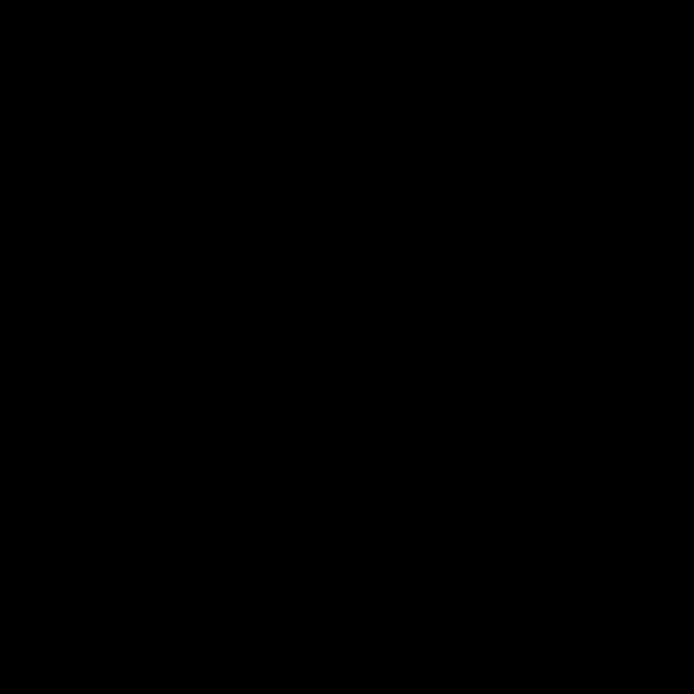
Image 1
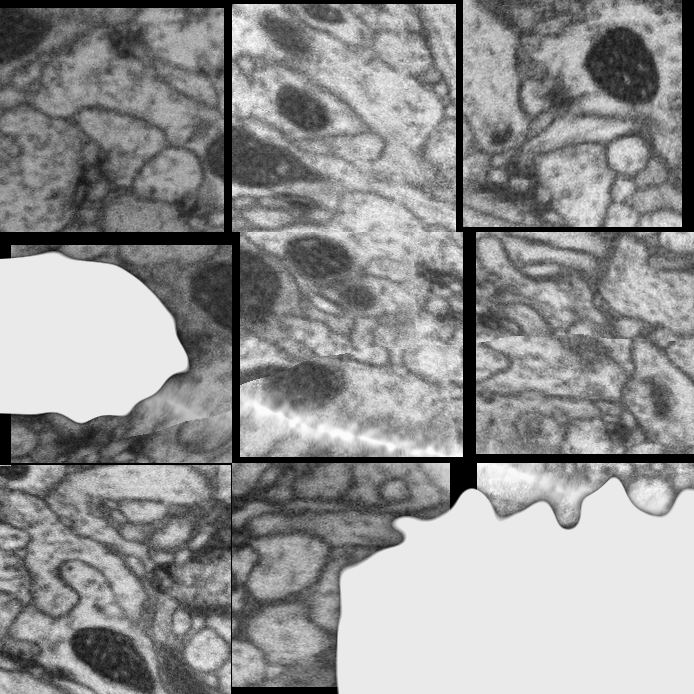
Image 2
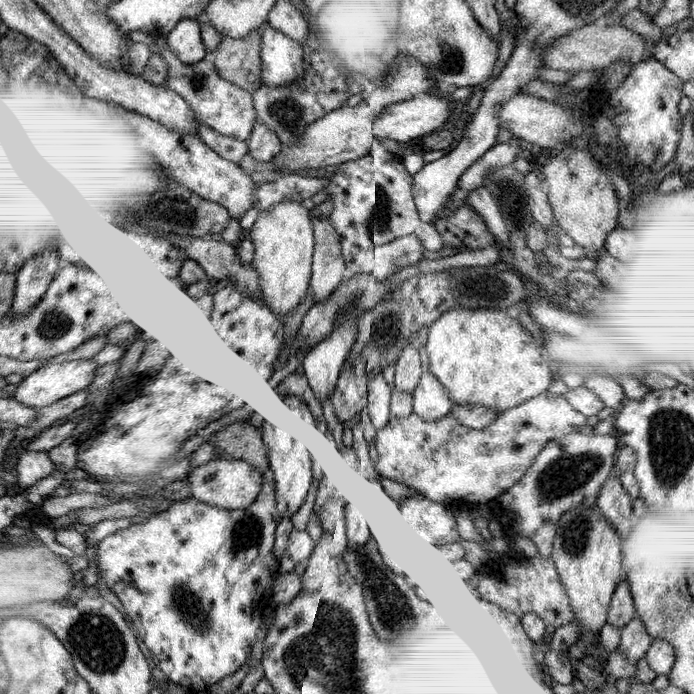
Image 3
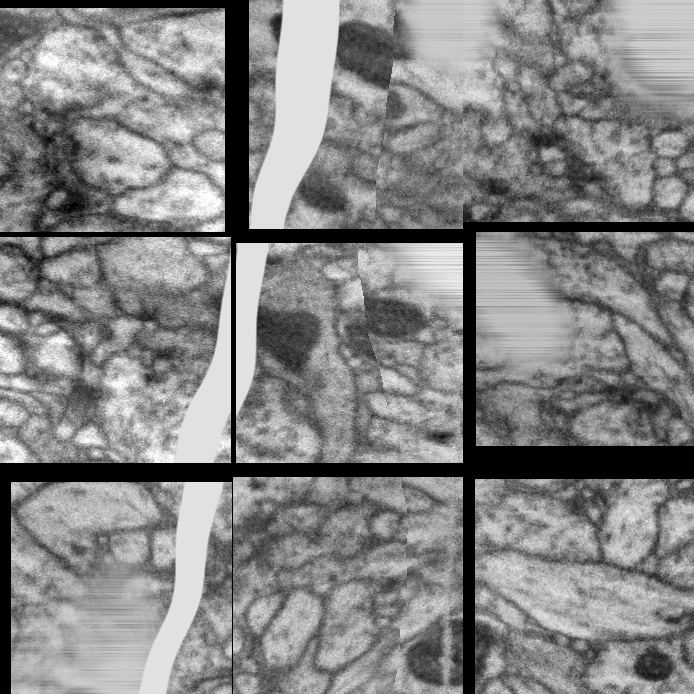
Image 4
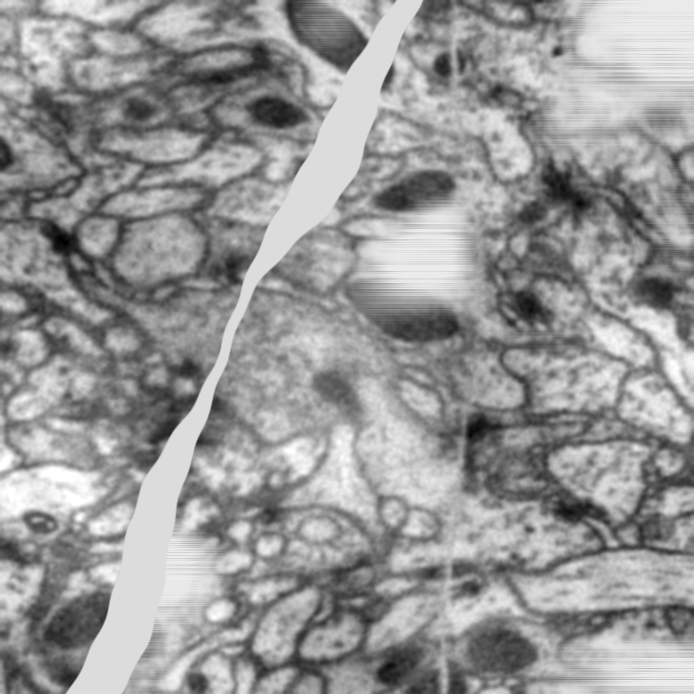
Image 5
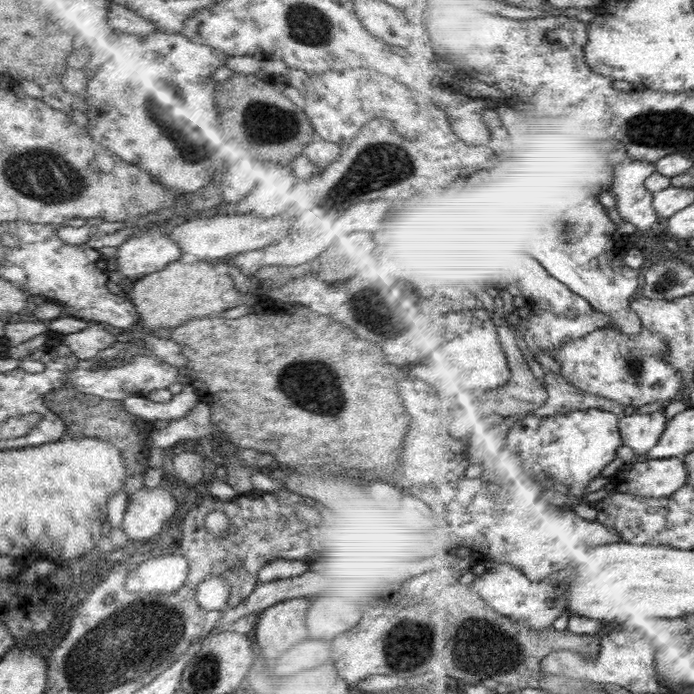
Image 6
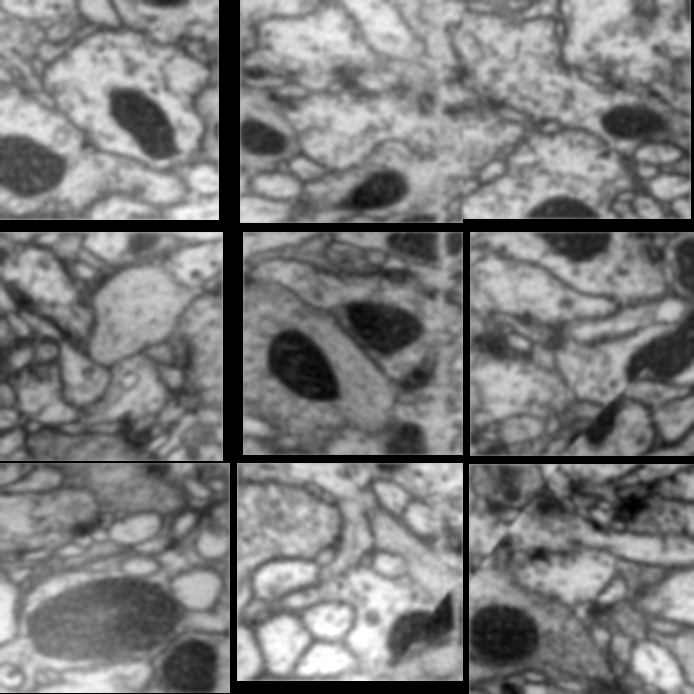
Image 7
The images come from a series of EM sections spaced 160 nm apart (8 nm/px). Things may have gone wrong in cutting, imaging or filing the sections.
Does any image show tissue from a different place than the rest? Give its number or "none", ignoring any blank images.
3

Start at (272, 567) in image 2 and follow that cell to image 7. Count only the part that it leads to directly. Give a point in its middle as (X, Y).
(282, 639)

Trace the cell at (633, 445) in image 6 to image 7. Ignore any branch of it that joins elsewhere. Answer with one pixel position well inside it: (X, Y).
(674, 421)

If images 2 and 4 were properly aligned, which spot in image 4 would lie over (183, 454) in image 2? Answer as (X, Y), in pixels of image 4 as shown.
(128, 444)

